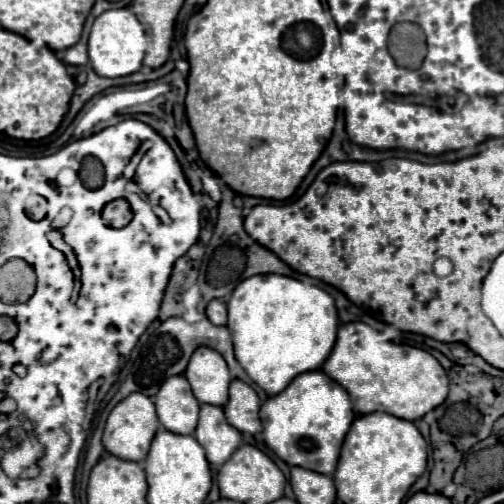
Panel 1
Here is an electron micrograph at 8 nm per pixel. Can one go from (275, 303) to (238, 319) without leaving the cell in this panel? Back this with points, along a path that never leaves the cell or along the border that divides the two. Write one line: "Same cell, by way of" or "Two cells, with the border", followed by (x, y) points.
Same cell, by way of (261, 299), (245, 324)

